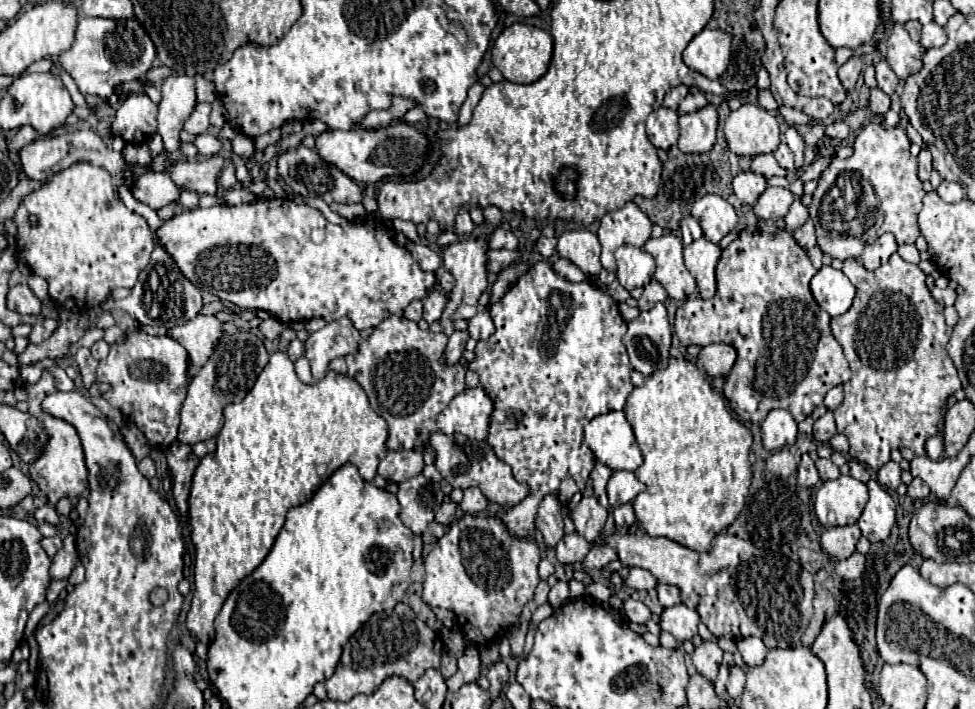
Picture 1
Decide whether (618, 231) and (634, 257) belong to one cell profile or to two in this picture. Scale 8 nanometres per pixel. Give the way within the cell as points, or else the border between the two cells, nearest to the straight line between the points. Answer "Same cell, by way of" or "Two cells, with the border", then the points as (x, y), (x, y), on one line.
Two cells, with the border (616, 271), (617, 264), (615, 259), (615, 251), (619, 247), (622, 247), (626, 244), (631, 244), (632, 246), (637, 247), (644, 247)

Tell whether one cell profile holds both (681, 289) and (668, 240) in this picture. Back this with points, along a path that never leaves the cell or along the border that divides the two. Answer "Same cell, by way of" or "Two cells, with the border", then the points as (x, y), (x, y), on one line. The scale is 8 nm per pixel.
Same cell, by way of (674, 248)

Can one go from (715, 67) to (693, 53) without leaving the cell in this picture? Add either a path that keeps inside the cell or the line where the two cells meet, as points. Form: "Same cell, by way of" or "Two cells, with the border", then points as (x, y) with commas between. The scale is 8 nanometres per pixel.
Same cell, by way of (699, 61)

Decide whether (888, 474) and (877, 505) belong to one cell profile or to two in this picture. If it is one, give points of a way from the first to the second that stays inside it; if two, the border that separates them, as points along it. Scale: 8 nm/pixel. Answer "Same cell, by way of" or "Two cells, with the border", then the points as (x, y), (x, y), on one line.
Two cells, with the border (875, 477), (878, 481), (878, 484), (881, 484), (885, 489), (887, 489), (887, 491), (892, 493)

